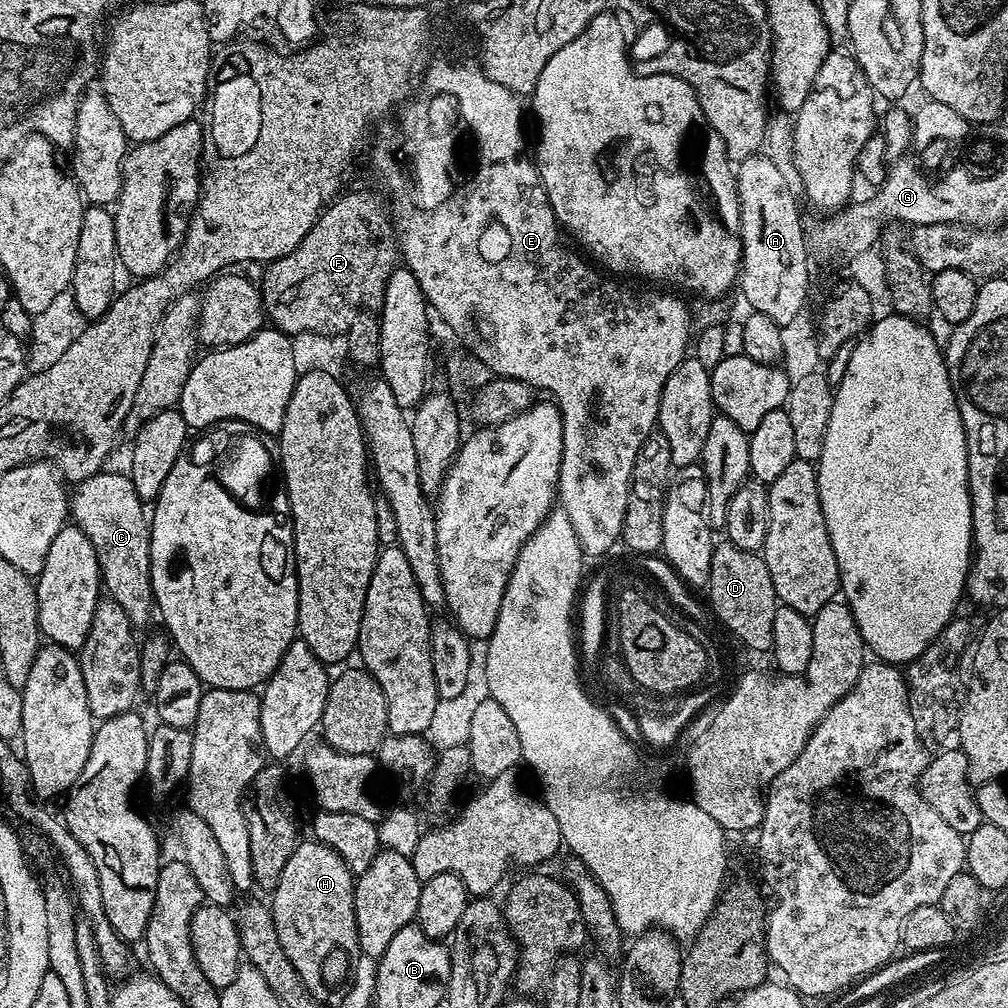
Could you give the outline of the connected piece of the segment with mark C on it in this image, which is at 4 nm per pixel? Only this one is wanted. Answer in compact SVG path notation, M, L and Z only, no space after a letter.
M102 470L73 487L69 497L69 515L73 525L83 530L94 546L107 595L122 606L133 627L142 630L156 612L150 582L151 523L131 477L127 473L108 471Z

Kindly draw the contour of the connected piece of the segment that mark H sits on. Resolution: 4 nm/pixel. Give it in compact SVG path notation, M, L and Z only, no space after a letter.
M315 838L301 839L282 866L282 878L271 889L274 930L286 958L306 982L306 990L325 1006L339 1006L346 998L361 951L354 914L356 886L352 871L330 846Z

